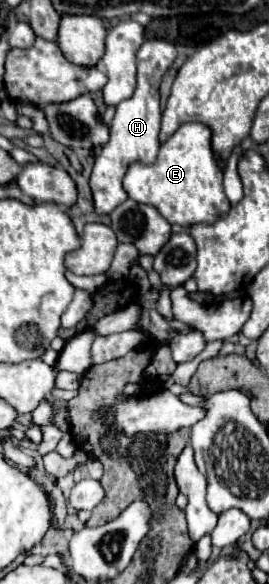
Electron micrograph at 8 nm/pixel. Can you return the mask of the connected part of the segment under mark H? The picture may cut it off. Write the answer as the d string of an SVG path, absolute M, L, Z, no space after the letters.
M163 39L145 41L137 53L137 87L135 93L117 105L117 113L111 121L111 139L95 157L95 167L91 173L91 191L97 213L111 213L119 203L127 199L127 193L121 187L123 175L133 161L153 163L157 157L161 143L159 143L159 129L161 129L161 95L159 83L165 71L175 61L177 51L175 45Z

